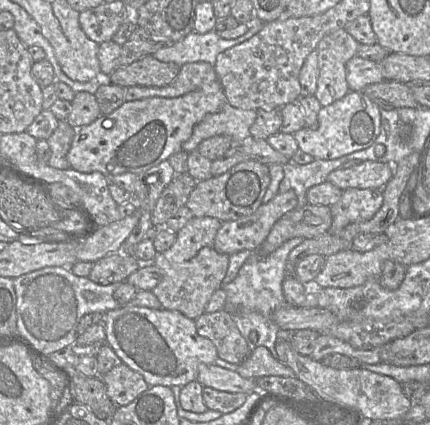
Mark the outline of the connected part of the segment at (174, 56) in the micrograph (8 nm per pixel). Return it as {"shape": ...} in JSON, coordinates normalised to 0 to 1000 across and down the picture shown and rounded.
{"shape":[[[588,42],[579,54],[579,71],[544,92],[514,89],[500,71],[474,80],[447,73],[419,96],[365,118],[353,132],[374,146],[400,146],[414,155],[444,146],[481,146],[498,155],[507,127],[577,94],[598,80],[616,54],[623,52],[593,49]]]}

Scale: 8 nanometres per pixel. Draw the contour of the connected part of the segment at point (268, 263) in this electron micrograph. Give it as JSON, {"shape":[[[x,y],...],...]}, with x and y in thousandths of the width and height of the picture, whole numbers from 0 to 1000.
{"shape":[[[705,560],[674,562],[616,605],[588,595],[570,614],[549,654],[519,675],[526,687],[521,727],[537,741],[574,802],[581,828],[598,814],[614,814],[640,845],[651,845],[640,819],[651,769],[633,753],[633,739],[649,722],[665,718],[656,673],[665,649],[665,619],[674,593],[702,567]]]}

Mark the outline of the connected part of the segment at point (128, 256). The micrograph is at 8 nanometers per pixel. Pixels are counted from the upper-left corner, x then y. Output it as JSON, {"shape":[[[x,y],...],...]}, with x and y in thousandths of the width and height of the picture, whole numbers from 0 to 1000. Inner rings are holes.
{"shape":[[[302,593],[253,598],[216,619],[205,654],[233,671],[288,664],[328,619]]]}

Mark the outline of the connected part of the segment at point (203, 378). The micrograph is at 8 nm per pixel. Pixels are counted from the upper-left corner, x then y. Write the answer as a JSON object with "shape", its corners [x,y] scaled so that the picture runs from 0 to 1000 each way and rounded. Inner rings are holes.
{"shape":[[[465,856],[460,861],[458,896],[472,908],[537,925],[584,927],[602,920],[591,892],[567,889],[542,871],[498,856]]]}

